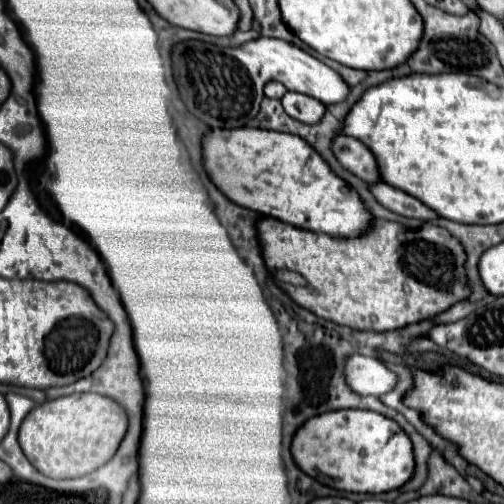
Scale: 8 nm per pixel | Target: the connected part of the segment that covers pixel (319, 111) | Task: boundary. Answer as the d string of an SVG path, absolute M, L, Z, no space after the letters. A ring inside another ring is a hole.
M287 92L283 98L283 108L289 116L295 120L301 120L305 124L317 124L325 112L325 104L317 102L315 98L309 98L299 92Z

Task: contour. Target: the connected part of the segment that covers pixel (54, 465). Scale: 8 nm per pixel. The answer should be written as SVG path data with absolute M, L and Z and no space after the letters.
M71 394L55 400L37 404L21 424L17 440L29 462L55 480L79 478L109 462L127 430L125 410L101 394Z

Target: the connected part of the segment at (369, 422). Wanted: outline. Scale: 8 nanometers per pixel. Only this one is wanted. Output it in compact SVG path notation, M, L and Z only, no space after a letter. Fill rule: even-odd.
M337 410L309 418L293 436L295 464L317 482L361 494L379 494L403 486L413 474L413 448L401 426L371 410Z

